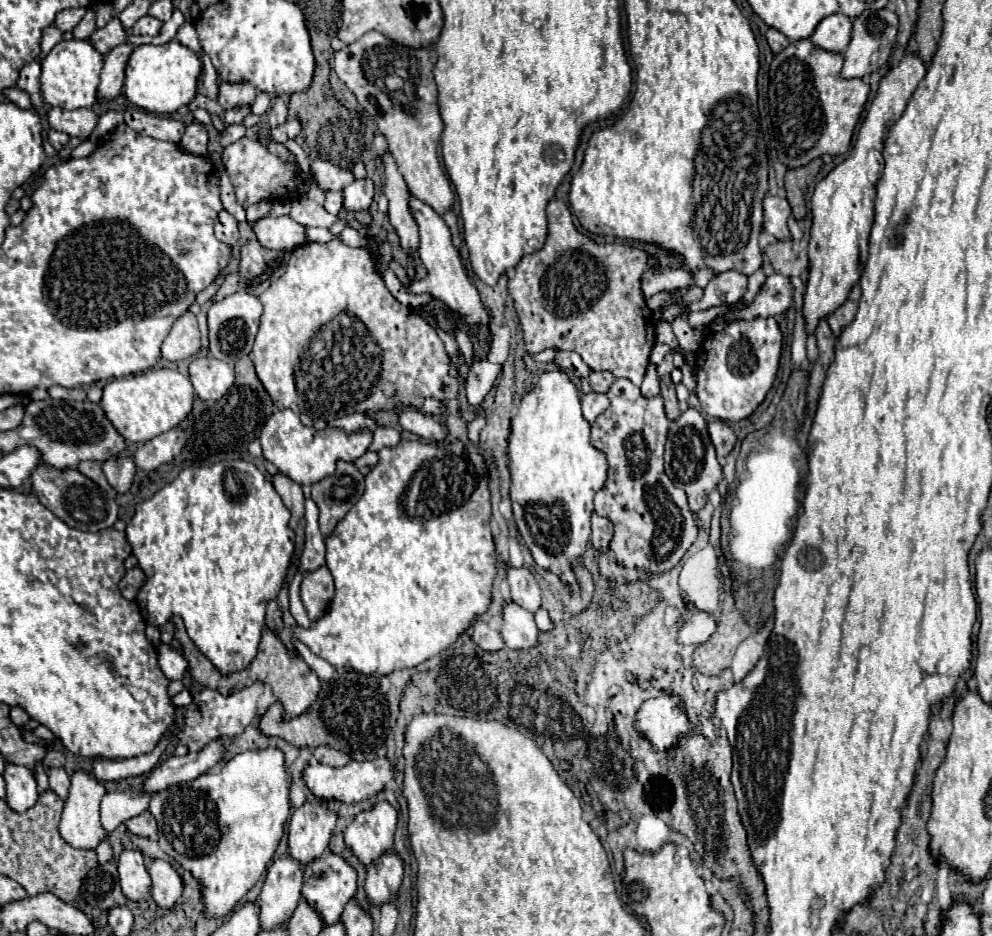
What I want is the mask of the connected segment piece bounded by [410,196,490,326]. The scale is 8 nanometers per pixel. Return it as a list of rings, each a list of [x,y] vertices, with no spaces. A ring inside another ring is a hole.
[[[414,196],[410,198],[410,208],[412,208],[412,214],[414,214],[416,224],[420,228],[420,260],[424,264],[424,268],[428,270],[428,274],[422,280],[414,282],[410,286],[410,290],[414,294],[424,294],[424,292],[432,294],[436,300],[444,302],[452,312],[456,312],[466,326],[488,326],[490,314],[488,314],[476,286],[470,282],[466,268],[458,256],[458,250],[452,246],[448,226],[430,206],[416,200]]]

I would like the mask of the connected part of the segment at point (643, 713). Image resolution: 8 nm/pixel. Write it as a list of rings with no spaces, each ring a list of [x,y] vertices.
[[[660,696],[644,702],[636,714],[634,726],[656,750],[674,746],[678,734],[686,734],[692,728],[686,714],[680,710],[680,700],[674,696]]]

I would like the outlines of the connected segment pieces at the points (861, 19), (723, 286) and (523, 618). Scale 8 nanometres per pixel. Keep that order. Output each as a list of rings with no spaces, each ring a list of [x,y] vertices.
[[[882,8],[880,12],[866,10],[858,18],[854,18],[852,40],[844,54],[844,68],[840,76],[842,78],[862,78],[866,74],[876,72],[880,66],[884,66],[890,56],[892,42],[896,42],[896,34],[898,34],[898,16],[886,8]]]
[[[726,270],[714,276],[704,288],[702,300],[686,306],[686,310],[696,312],[696,310],[708,310],[718,304],[734,304],[742,300],[742,296],[746,294],[746,288],[748,288],[748,278],[742,272]]]
[[[508,602],[504,606],[504,626],[502,636],[508,648],[512,650],[528,650],[538,644],[540,630],[536,628],[534,614],[528,610],[516,606],[514,602]]]

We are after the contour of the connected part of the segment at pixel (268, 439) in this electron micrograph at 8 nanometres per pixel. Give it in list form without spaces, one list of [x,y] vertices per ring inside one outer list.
[[[278,410],[264,424],[260,442],[264,458],[270,460],[280,472],[288,474],[298,484],[312,486],[324,480],[326,476],[334,474],[338,460],[354,462],[360,456],[364,456],[372,444],[372,430],[360,430],[352,434],[342,432],[340,436],[328,436],[328,430],[316,430],[312,426],[304,426],[292,410]]]

